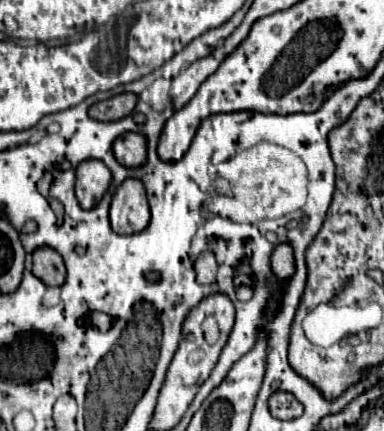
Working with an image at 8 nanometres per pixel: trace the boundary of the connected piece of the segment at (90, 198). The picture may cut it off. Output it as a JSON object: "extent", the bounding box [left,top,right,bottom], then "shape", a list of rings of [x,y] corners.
{"extent":[75,159,111,209],"shape":[[[87,159],[79,163],[77,167],[77,183],[75,183],[75,195],[83,209],[91,209],[103,193],[107,191],[111,183],[111,171],[105,167],[103,161]]]}

